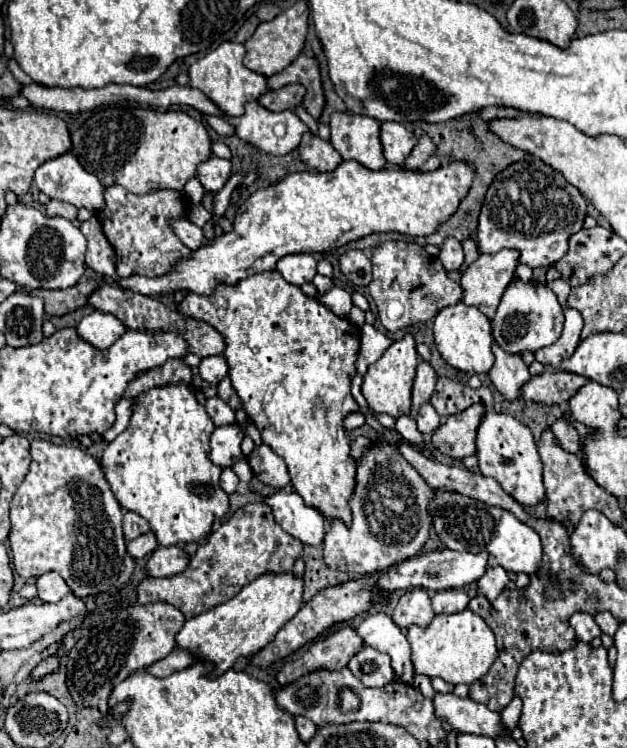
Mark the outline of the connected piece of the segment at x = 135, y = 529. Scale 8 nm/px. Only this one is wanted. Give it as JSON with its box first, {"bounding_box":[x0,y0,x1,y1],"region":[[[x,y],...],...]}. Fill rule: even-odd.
{"bounding_box":[123,511,151,541],"region":[[[127,511],[123,515],[123,531],[125,531],[125,539],[131,541],[131,539],[137,539],[139,535],[145,535],[147,531],[151,531],[151,527],[141,515]]]}

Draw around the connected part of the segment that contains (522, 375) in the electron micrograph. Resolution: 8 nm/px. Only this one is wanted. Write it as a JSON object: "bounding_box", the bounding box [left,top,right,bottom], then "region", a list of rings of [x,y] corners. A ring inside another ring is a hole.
{"bounding_box":[489,345,531,401],"region":[[[493,345],[493,355],[495,363],[489,371],[489,379],[507,401],[515,401],[519,397],[523,383],[531,381],[529,369],[519,355],[509,355],[497,345]]]}

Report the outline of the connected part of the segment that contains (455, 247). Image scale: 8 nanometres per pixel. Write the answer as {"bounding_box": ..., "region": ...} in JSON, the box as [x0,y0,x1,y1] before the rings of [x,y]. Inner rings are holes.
{"bounding_box":[439,237,465,271],"region":[[[453,237],[445,239],[445,243],[441,245],[441,253],[439,253],[439,261],[443,263],[445,271],[459,271],[463,261],[465,261],[465,255],[463,255],[463,249],[461,249],[461,243]]]}

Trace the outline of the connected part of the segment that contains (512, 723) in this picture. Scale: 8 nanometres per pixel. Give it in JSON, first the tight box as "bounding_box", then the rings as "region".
{"bounding_box":[501,699,521,731],"region":[[[513,699],[503,711],[501,711],[501,719],[503,719],[503,725],[513,731],[517,727],[517,721],[519,721],[519,715],[521,715],[521,699]]]}

